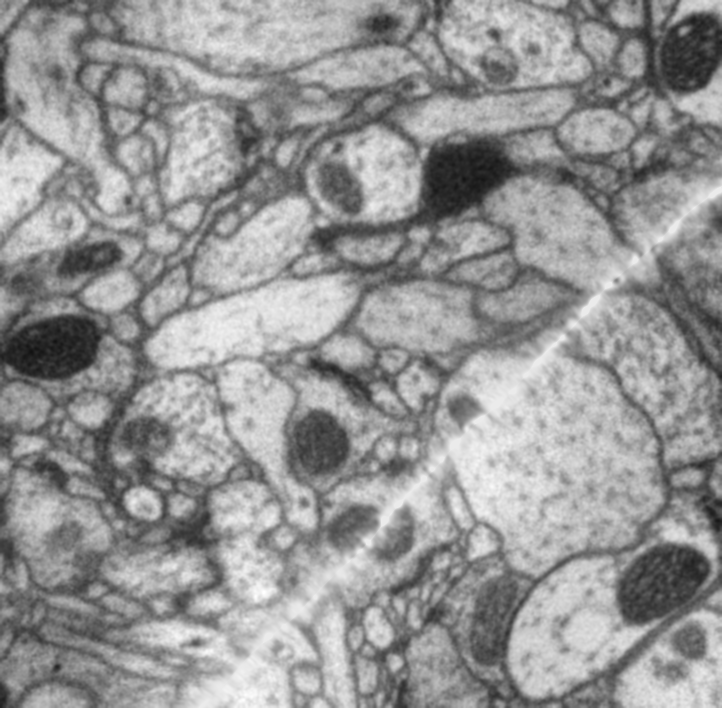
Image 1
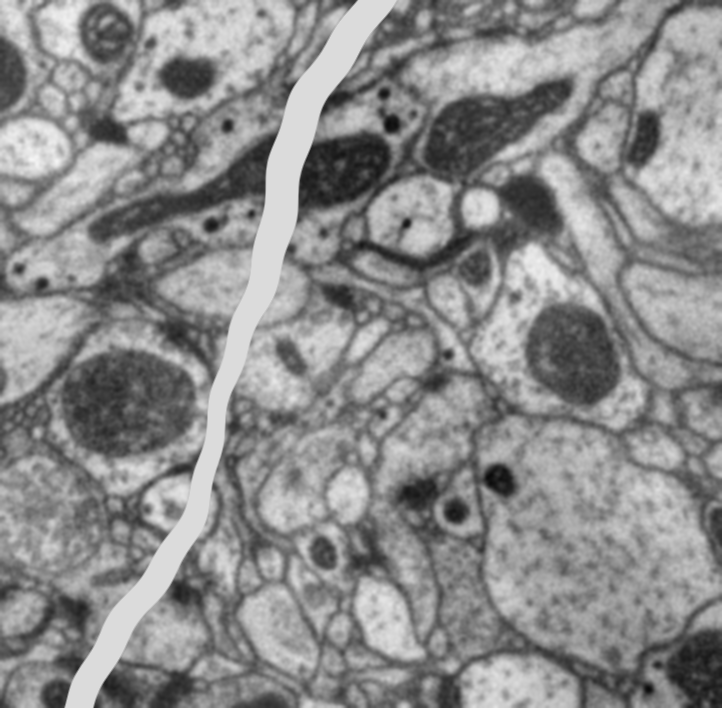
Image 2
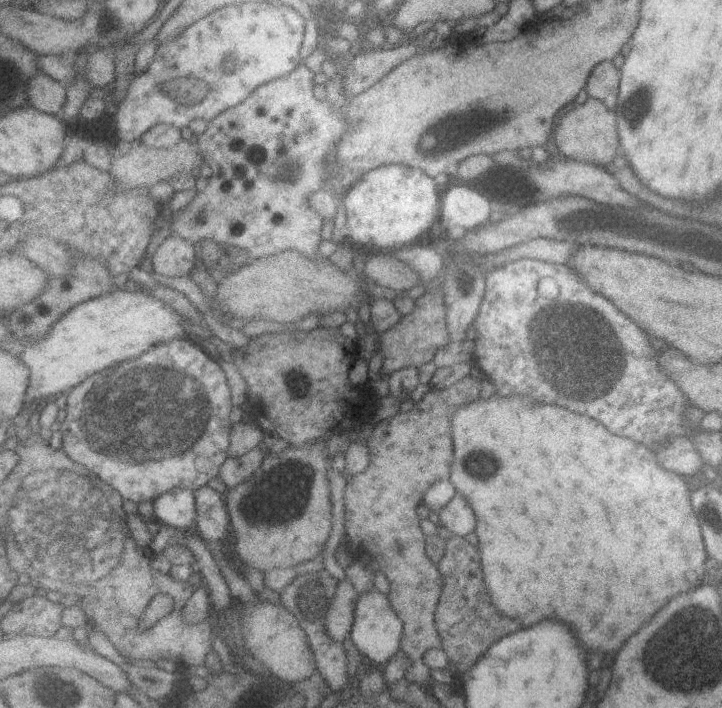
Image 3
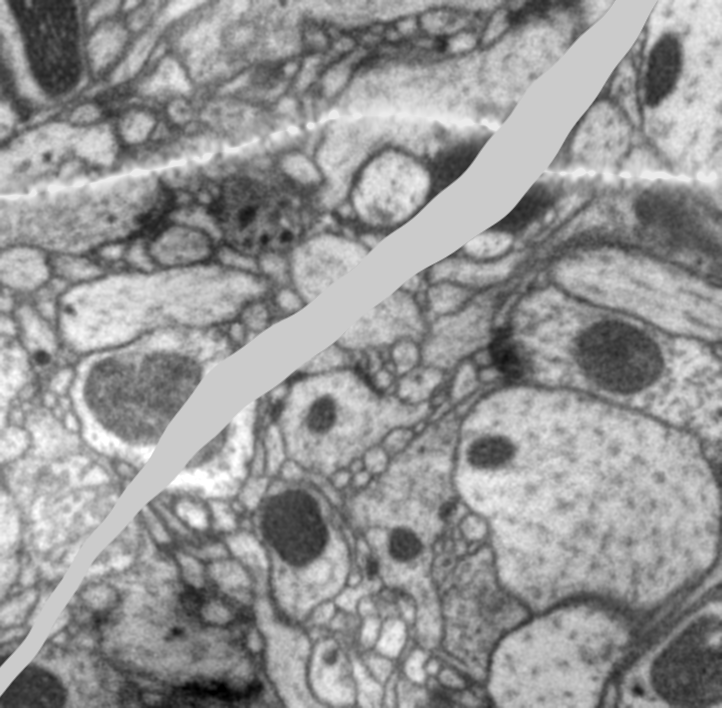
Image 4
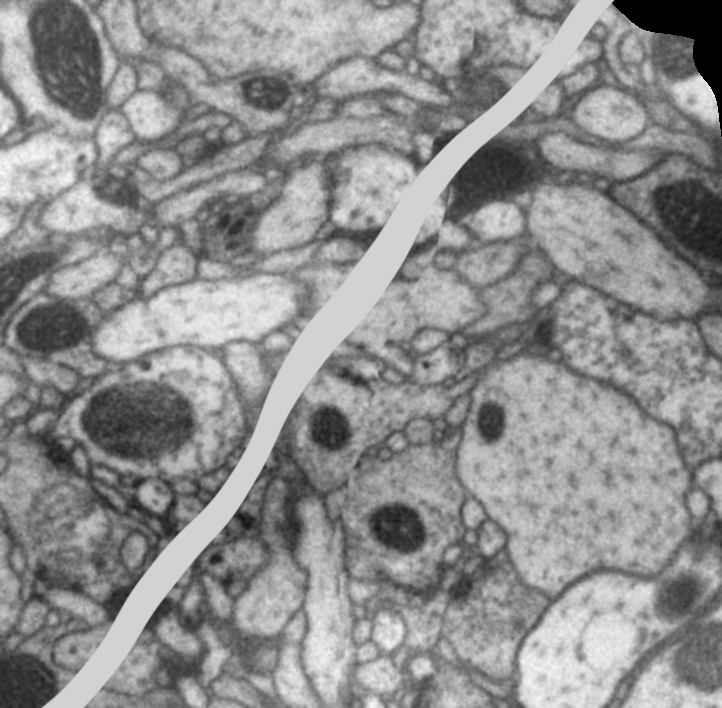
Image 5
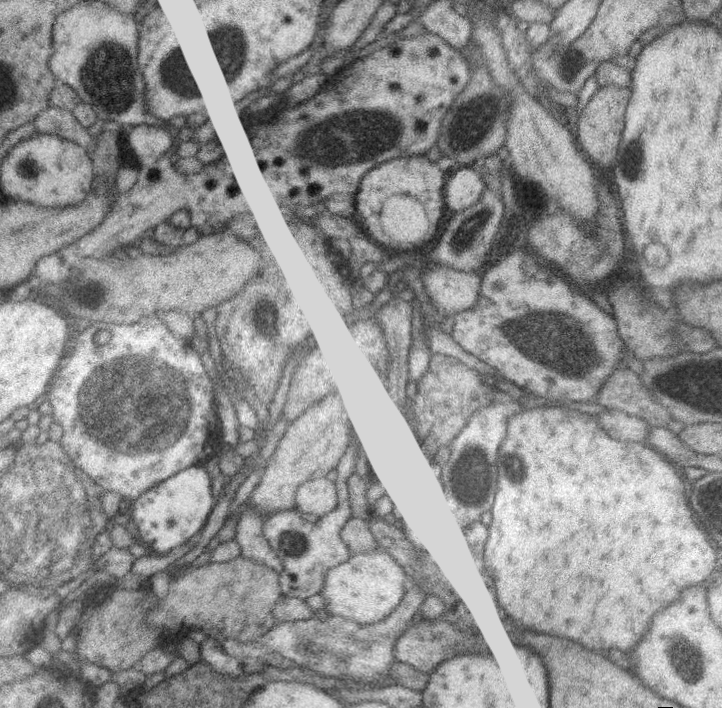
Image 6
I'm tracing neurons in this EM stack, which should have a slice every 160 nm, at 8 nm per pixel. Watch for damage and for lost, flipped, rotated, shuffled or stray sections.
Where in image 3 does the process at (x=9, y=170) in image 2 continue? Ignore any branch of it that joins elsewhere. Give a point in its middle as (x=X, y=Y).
(x=24, y=143)

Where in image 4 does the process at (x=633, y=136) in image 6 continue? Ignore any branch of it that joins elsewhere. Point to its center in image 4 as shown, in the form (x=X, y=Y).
(x=700, y=77)

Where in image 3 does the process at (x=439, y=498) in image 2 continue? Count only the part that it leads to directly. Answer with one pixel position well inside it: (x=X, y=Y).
(x=458, y=517)

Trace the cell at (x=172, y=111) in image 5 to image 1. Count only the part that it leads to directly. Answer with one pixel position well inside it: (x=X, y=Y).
(x=127, y=87)

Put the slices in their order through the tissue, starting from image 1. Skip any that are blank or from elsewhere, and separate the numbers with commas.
1, 5, 4, 3, 2, 6

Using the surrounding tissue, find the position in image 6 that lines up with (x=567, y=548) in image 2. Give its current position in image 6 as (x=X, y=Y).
(x=566, y=525)

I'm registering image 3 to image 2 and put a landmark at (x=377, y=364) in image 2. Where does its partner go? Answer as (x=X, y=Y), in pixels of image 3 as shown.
(x=361, y=358)

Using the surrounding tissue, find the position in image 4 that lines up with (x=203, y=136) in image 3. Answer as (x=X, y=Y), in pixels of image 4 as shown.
(x=182, y=126)

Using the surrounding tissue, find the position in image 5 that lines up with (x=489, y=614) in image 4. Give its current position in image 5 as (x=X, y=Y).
(x=503, y=616)

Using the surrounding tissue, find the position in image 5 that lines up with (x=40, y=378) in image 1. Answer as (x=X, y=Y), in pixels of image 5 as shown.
(x=34, y=356)

